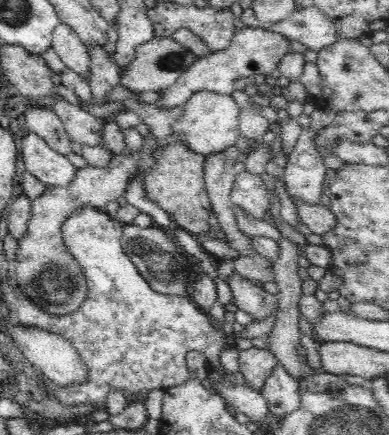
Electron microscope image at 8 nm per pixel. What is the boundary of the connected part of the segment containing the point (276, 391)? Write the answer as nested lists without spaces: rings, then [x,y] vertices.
[[[279,362],[266,379],[261,393],[267,400],[269,412],[278,419],[292,414],[301,403],[299,382]]]

